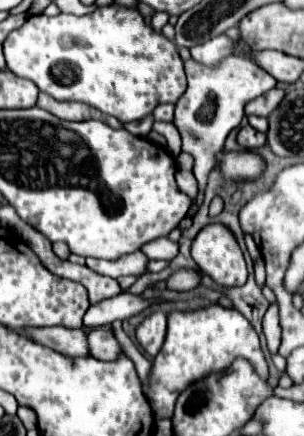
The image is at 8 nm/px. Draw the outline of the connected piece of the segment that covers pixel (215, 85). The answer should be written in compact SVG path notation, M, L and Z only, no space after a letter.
M236 56L226 58L216 68L206 68L204 64L198 64L194 60L184 62L184 68L188 76L188 88L182 94L182 98L176 102L174 126L178 128L182 138L182 152L194 158L194 176L200 186L198 204L202 204L202 192L204 192L208 174L218 162L226 136L230 134L230 130L240 126L242 118L246 116L244 108L250 100L276 88L276 78L264 72L262 68L254 66L252 62L244 58L236 58Z

